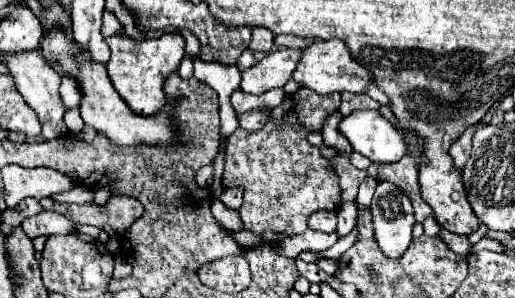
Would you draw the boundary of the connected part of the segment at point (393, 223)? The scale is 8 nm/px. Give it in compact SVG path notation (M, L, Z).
M378 183L370 211L380 249L388 257L398 259L406 251L416 223L410 199L392 183Z

